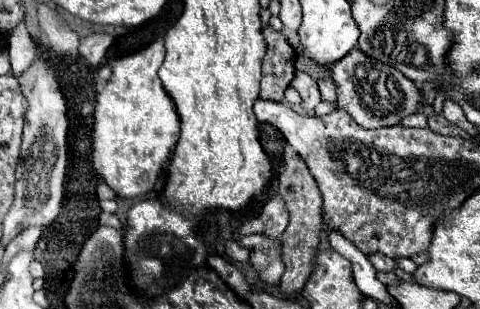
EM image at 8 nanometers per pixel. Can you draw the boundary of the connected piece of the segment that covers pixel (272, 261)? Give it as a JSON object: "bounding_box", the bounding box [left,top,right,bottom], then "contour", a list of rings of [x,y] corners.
{"bounding_box":[238,235,284,285],"contour":[[[246,235],[238,239],[250,251],[250,261],[254,263],[256,271],[268,285],[278,285],[284,263],[282,263],[282,241],[280,239],[266,239],[264,235]]]}

